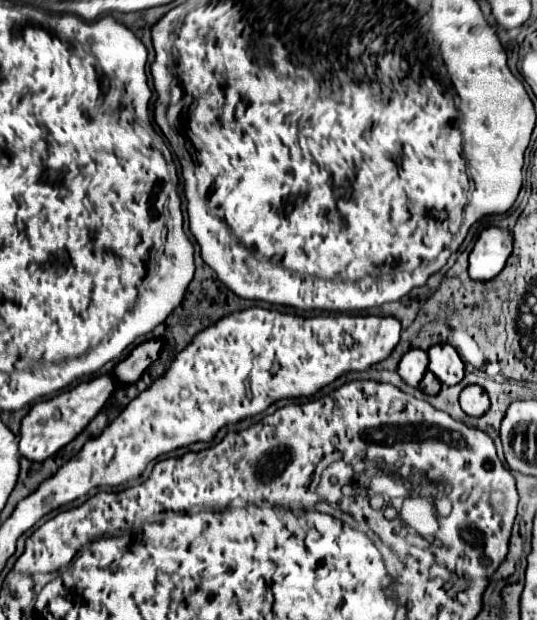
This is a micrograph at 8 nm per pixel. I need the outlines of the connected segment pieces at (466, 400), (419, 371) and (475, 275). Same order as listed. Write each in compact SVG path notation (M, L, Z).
M477 384L465 386L465 388L461 390L459 402L461 402L463 412L469 414L469 416L483 416L483 414L489 410L489 396L487 396L487 392L485 392L481 386L477 386Z
M413 348L409 350L401 362L399 362L399 376L409 384L409 386L417 386L423 378L423 374L427 372L427 352L421 348Z
M487 228L481 232L475 248L469 254L469 278L487 282L495 278L513 250L513 240L499 228Z

